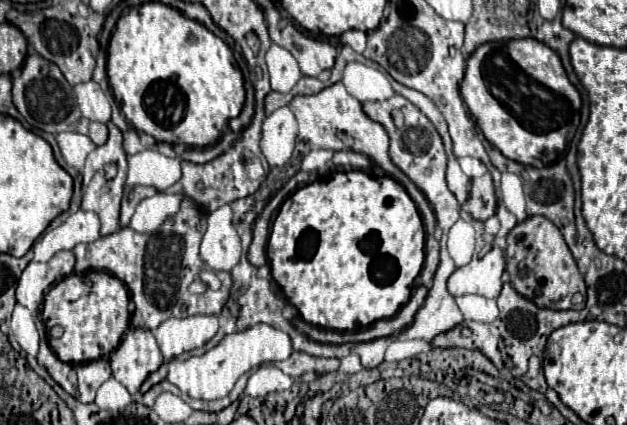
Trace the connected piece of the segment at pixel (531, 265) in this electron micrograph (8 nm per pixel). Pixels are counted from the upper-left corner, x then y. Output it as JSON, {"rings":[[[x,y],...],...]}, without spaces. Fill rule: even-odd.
{"rings":[[[527,216],[507,234],[507,272],[513,288],[541,308],[581,310],[585,306],[585,282],[559,228],[543,216]]]}

